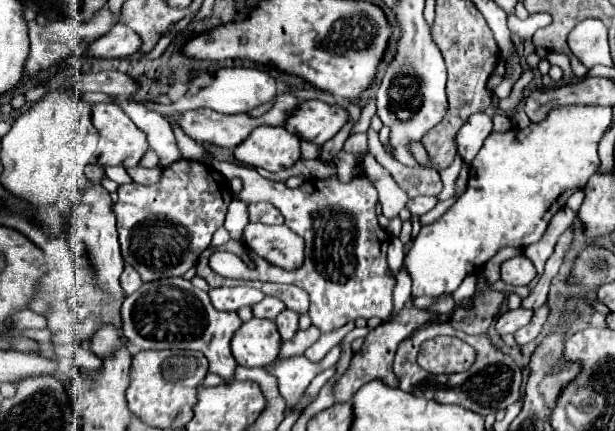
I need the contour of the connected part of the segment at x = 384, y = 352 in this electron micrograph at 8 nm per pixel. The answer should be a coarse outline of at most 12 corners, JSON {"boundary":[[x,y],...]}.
{"boundary":[[412,302],[370,330],[334,384],[334,402],[350,402],[362,384],[398,388],[396,348],[432,314]]}

